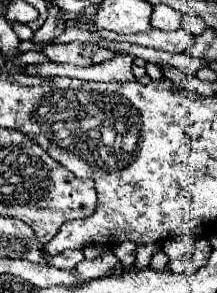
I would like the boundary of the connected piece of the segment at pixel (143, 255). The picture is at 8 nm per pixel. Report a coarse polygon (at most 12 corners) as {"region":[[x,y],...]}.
{"region":[[158,242],[140,244],[136,250],[134,268],[150,266],[152,256],[158,252]]}

